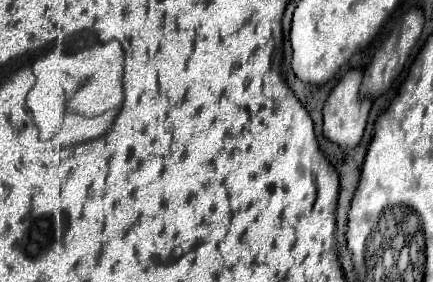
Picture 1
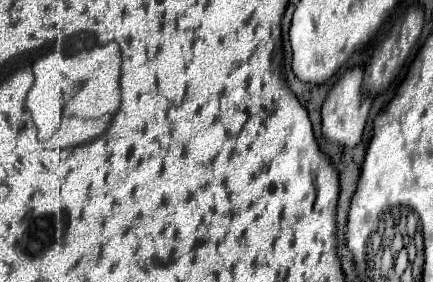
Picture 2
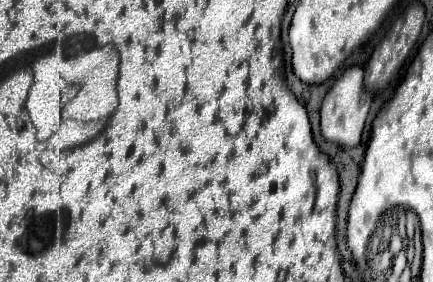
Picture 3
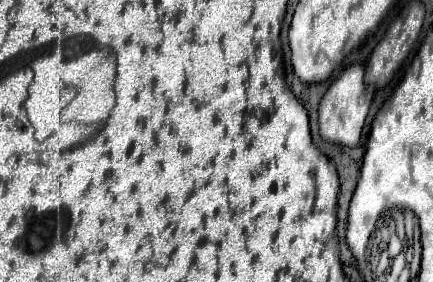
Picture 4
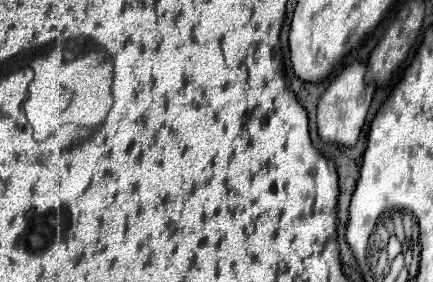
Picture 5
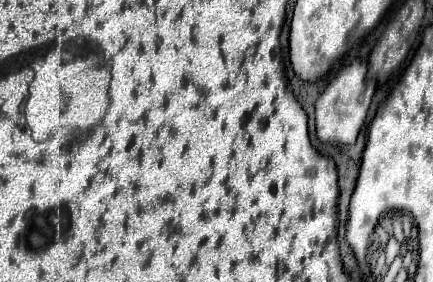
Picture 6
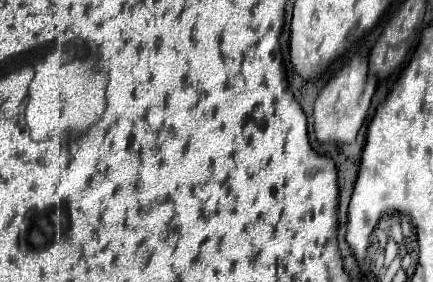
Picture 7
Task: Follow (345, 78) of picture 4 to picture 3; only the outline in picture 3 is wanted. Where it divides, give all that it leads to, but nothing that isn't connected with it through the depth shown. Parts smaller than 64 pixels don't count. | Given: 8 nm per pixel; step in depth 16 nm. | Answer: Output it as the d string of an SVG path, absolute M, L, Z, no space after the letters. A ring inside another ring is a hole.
M354 64L342 72L342 76L330 86L322 104L320 104L320 134L328 142L340 146L356 146L362 136L362 128L372 104L372 92L364 88L364 68Z

